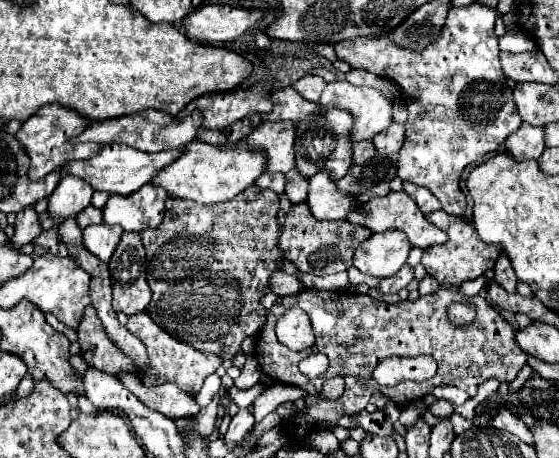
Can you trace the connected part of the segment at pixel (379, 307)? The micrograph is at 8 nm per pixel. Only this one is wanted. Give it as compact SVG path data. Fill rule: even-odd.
M444 286L434 294L420 296L416 302L404 300L398 304L386 304L386 302L374 300L368 294L344 294L344 292L328 292L328 290L316 290L316 288L304 288L298 294L280 296L268 312L268 322L262 334L258 336L254 356L266 376L282 384L304 388L308 392L308 398L306 398L308 412L296 414L292 422L288 422L284 428L284 432L296 440L302 440L312 430L314 424L316 426L336 424L342 412L352 414L352 412L364 410L370 396L376 390L380 390L388 400L396 404L420 400L422 396L430 394L432 388L438 384L450 384L450 386L466 390L468 396L474 396L478 386L490 378L496 378L500 382L512 382L518 370L526 364L526 354L520 350L520 346L516 346L514 328L490 306L488 300L480 296L472 296L472 298L460 296L454 288L444 288ZM452 302L472 304L476 308L474 322L468 326L454 326L448 320L448 306ZM292 306L302 308L310 316L312 328L316 334L314 346L298 354L282 346L274 334L274 324ZM318 352L328 356L330 366L322 376L308 378L298 370L298 362L300 358L318 354ZM420 354L430 354L438 362L438 372L434 378L424 380L424 382L404 380L392 388L378 386L372 380L372 372L378 362L390 356L406 358L406 356L420 356ZM336 376L342 376L346 382L344 394L336 400L338 406L320 406L320 402L324 402L324 398L320 396L322 384L328 378L336 378ZM312 414L318 414L318 416L312 416Z

